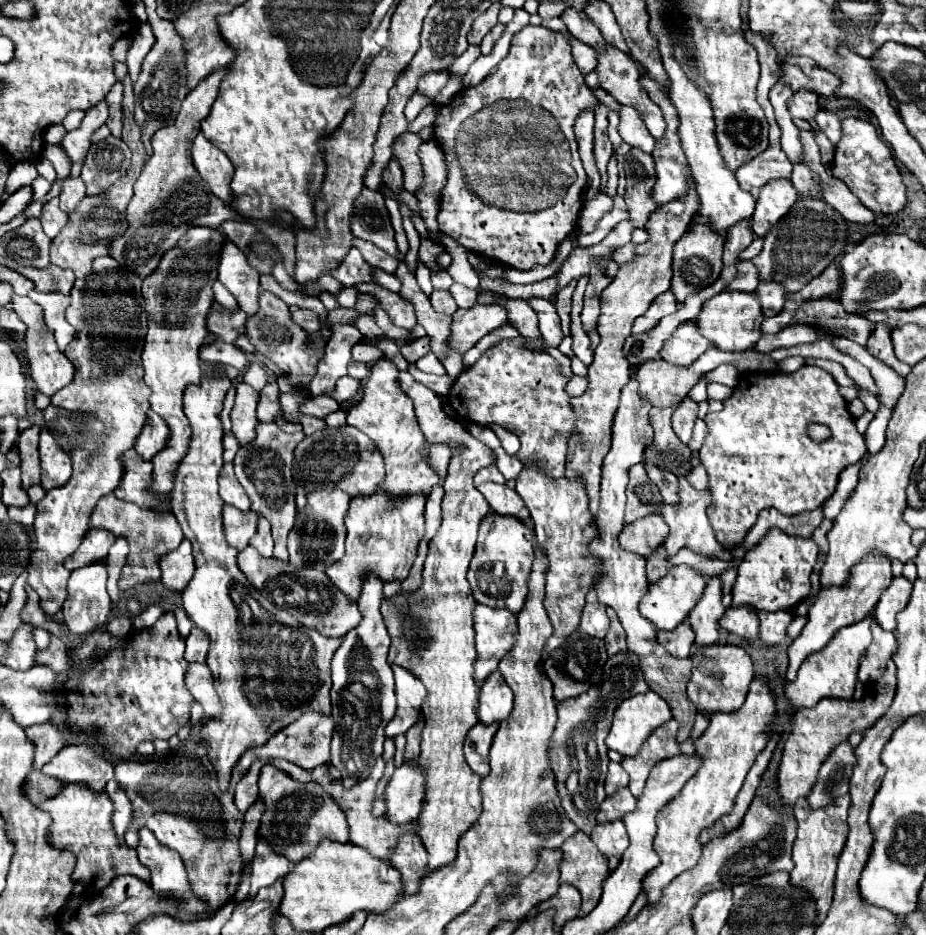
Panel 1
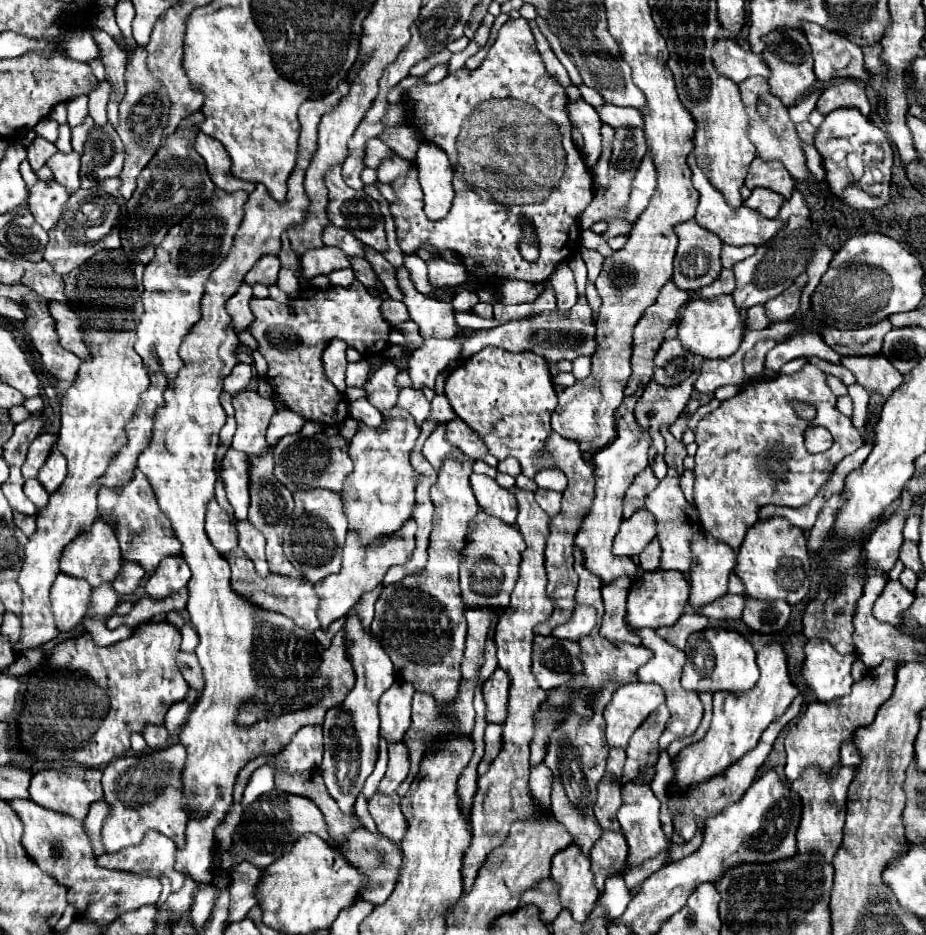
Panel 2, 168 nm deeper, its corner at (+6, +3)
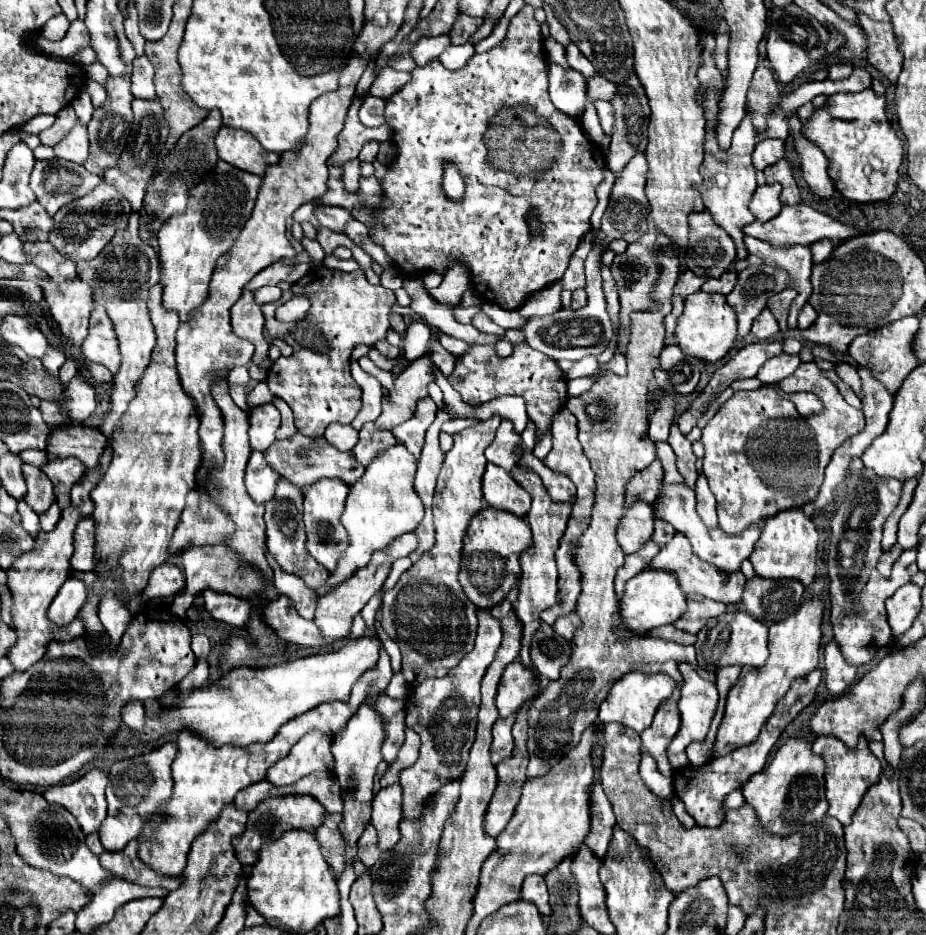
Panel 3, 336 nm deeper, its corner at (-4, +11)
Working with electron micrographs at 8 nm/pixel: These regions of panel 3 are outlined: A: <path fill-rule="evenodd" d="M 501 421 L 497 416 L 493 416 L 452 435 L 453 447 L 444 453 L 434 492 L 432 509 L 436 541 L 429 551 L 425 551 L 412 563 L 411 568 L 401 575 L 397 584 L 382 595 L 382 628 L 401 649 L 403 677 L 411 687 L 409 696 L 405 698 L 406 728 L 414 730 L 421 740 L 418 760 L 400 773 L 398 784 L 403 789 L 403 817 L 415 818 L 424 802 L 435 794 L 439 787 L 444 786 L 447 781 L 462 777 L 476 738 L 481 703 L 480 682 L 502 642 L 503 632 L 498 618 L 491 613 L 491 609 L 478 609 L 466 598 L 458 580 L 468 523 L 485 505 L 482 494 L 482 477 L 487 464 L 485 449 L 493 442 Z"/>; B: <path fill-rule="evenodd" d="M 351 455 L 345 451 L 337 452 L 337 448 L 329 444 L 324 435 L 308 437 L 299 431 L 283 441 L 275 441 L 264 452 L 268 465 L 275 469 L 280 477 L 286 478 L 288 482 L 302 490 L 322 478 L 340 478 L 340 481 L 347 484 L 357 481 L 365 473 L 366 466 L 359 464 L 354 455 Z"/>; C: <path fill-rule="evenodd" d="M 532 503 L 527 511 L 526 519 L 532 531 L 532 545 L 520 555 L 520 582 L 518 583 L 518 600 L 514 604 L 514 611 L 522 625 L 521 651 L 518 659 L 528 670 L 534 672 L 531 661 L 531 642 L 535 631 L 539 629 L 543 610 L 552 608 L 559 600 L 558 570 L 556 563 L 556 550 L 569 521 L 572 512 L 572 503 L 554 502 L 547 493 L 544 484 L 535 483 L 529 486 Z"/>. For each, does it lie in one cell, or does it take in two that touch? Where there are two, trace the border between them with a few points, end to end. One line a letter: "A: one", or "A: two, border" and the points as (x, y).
A: two, border (478, 609), (476, 611), (477, 627), (473, 646), (445, 676), (420, 680), (411, 688)
B: one
C: one

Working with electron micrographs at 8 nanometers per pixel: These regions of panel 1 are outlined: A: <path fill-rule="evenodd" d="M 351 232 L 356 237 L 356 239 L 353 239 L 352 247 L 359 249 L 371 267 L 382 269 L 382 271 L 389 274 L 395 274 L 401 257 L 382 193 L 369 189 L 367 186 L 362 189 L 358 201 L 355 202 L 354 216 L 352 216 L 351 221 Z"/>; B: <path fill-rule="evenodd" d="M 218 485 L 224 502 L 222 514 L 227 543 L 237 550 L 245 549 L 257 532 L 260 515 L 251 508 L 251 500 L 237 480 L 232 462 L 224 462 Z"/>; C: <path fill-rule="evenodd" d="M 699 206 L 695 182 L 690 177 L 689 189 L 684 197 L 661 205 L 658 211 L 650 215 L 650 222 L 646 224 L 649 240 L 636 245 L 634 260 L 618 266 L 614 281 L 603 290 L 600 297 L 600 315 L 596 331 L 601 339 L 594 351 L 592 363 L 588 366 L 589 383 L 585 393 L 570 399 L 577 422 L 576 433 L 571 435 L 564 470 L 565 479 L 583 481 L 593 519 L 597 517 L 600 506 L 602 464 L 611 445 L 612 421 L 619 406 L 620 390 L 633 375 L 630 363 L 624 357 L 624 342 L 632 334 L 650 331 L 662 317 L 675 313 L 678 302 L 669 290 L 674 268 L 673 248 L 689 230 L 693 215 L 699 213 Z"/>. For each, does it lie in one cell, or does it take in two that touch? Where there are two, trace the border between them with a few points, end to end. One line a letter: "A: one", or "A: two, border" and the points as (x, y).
A: two, border (356, 238), (371, 241), (377, 247), (381, 247), (388, 253), (399, 257)
B: two, border (224, 504), (230, 504), (241, 510), (250, 508)
C: two, border (668, 290), (659, 294), (632, 322), (632, 333)

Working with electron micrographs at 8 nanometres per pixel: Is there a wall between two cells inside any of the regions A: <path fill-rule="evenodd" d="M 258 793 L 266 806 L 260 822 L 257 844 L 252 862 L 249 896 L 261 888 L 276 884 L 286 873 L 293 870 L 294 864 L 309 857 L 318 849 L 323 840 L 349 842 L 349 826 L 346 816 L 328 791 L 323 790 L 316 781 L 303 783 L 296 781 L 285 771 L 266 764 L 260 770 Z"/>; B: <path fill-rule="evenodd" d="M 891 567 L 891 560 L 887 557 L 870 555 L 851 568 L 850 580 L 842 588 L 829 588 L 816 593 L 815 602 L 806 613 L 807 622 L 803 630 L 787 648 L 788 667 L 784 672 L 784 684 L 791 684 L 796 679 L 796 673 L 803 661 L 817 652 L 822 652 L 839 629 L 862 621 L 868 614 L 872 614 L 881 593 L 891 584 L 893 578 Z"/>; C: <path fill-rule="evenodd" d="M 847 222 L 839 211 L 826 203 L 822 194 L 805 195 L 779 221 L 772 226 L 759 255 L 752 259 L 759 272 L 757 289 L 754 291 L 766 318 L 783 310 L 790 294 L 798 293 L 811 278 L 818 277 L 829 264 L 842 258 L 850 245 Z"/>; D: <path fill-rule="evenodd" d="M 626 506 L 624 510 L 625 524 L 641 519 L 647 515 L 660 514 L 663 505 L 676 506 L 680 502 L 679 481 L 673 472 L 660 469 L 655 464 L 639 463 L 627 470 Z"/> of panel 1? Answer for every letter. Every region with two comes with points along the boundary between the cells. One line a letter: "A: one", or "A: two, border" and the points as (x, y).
A: two, border (259, 830), (269, 844), (277, 852), (284, 854), (293, 864)
B: one
C: two, border (760, 280), (776, 280), (784, 287), (788, 295)
D: two, border (644, 464), (648, 478), (658, 489), (659, 496), (664, 503)

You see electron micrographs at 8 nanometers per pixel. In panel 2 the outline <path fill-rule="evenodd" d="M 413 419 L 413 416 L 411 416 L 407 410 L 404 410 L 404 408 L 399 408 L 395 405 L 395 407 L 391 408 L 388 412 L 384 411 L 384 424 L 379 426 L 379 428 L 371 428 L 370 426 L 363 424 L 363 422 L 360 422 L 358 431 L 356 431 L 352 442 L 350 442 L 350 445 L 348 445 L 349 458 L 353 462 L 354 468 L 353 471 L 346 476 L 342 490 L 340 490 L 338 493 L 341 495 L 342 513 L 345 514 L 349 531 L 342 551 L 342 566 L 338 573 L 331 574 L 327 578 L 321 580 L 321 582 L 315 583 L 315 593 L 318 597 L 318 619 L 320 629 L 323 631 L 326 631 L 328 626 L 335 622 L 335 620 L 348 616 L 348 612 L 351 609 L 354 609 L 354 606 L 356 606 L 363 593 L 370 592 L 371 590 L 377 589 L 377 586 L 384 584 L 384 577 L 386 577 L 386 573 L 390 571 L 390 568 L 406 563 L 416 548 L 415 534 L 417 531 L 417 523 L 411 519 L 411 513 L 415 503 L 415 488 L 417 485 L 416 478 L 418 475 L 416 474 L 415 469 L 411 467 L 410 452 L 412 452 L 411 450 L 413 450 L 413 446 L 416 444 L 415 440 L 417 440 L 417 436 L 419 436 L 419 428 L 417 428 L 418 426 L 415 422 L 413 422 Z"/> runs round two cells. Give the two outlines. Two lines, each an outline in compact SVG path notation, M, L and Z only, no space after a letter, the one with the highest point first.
M395 405L388 412L384 411L384 424L379 428L360 422L348 445L354 468L346 476L338 494L341 495L342 513L345 514L348 531L358 534L363 546L397 533L411 519L418 475L411 467L410 452L419 436L419 428L413 419L407 410Z
M409 519L397 533L389 537L378 538L367 546L361 545L358 534L349 532L342 551L342 566L338 573L331 574L319 583L315 583L315 593L318 597L318 619L320 629L326 631L335 620L345 618L354 609L359 598L365 592L377 589L384 584L384 577L391 567L406 563L416 548L415 534L417 523Z

